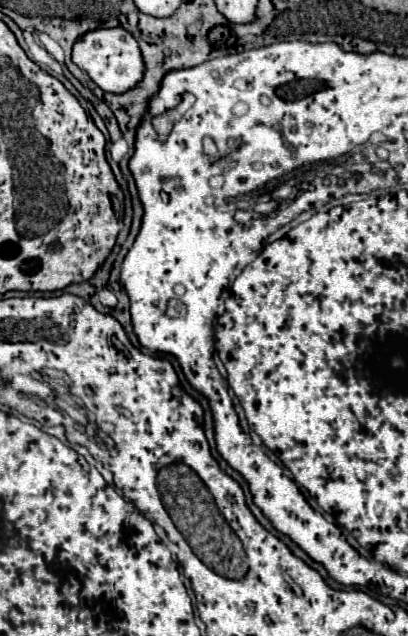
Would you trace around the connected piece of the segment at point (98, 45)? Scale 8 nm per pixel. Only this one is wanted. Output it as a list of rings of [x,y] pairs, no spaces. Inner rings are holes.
[[[102,28],[96,32],[84,34],[74,44],[72,62],[78,68],[86,70],[98,88],[102,88],[104,92],[112,92],[112,94],[124,94],[136,88],[140,78],[144,78],[144,60],[142,60],[138,42],[124,28],[112,28],[112,30]]]

